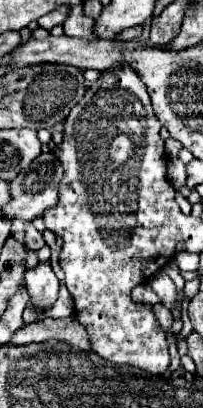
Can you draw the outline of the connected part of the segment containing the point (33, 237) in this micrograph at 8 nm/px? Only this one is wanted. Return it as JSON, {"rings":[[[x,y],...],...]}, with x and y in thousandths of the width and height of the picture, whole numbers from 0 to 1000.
{"rings":[[[128,547],[118,566],[128,566],[128,581],[118,581],[118,591],[128,591],[128,605],[138,605],[138,610],[158,610],[158,615],[187,615],[187,610],[207,610],[207,605],[227,600],[227,596],[217,596],[217,581],[207,581],[207,571],[197,571],[197,566],[177,566],[158,547]]]}

